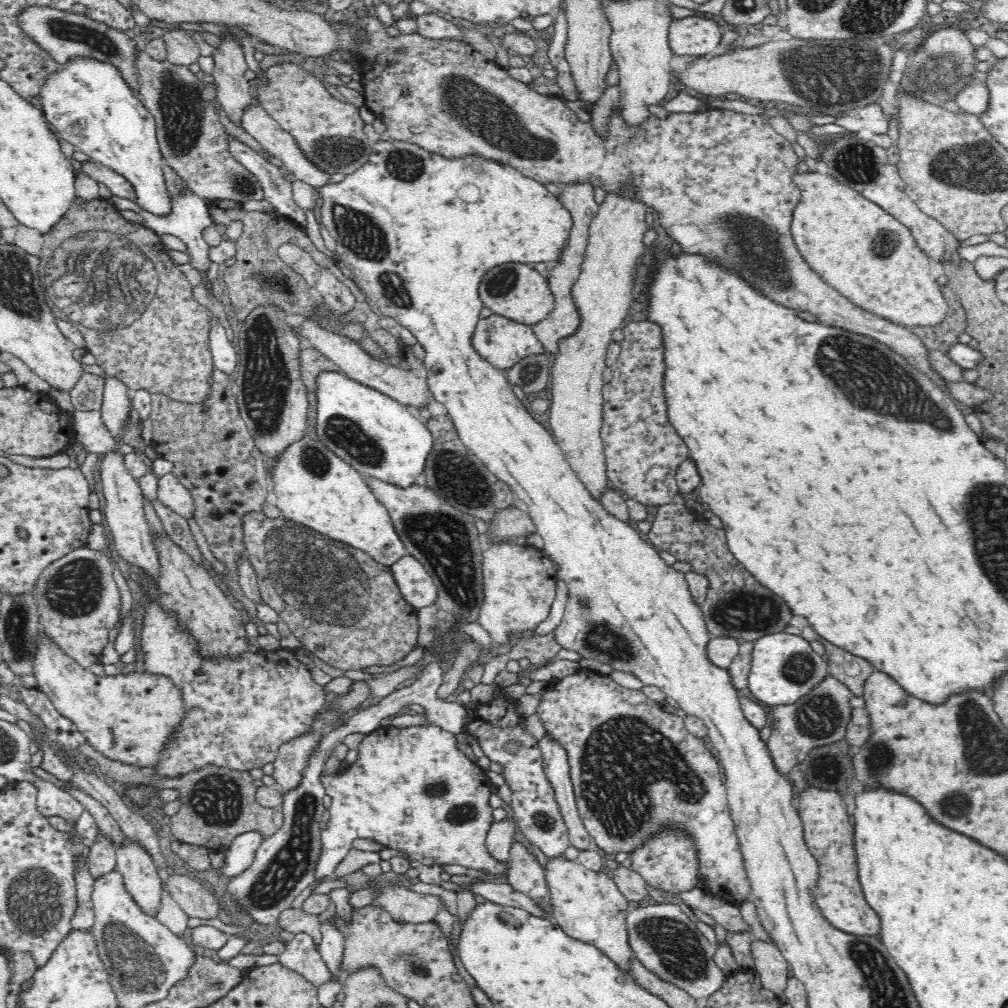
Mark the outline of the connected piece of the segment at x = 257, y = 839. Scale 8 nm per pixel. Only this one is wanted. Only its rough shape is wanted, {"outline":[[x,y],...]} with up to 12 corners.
{"outline":[[243,832],[223,849],[217,873],[230,878],[252,864],[264,839]]}

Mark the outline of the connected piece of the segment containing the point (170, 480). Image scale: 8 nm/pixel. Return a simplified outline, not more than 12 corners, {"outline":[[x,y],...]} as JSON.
{"outline":[[174,471],[157,479],[160,503],[184,518],[194,501]]}

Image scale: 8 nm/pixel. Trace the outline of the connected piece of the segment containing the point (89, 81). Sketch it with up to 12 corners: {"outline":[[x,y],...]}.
{"outline":[[75,59],[41,91],[60,138],[172,214],[155,119],[116,68]]}

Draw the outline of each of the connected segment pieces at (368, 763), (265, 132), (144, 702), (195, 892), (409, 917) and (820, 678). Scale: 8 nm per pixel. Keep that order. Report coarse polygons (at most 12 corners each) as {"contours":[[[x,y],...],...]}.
{"contours":[[[430,724],[379,726],[321,774],[314,884],[368,838],[508,876],[494,787]],[[250,106],[242,128],[292,179],[319,189],[332,173],[302,151],[262,106]],[[43,634],[38,688],[104,758],[158,772],[186,718],[150,671],[96,676]],[[171,874],[165,887],[190,918],[216,920],[222,905],[196,879]],[[390,884],[374,905],[401,923],[433,922],[440,896]],[[808,640],[755,641],[747,687],[791,705],[831,672]]]}

